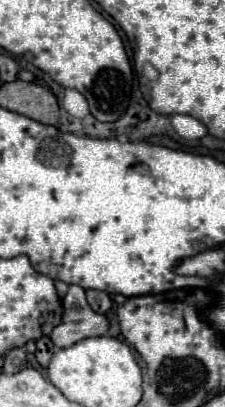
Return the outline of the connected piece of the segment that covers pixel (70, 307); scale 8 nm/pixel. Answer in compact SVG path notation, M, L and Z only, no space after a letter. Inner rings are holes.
M69 285L69 291L63 299L65 315L63 323L55 327L51 333L51 341L57 347L69 347L85 337L99 337L109 331L109 321L105 315L95 313L87 299L85 299L85 289Z

